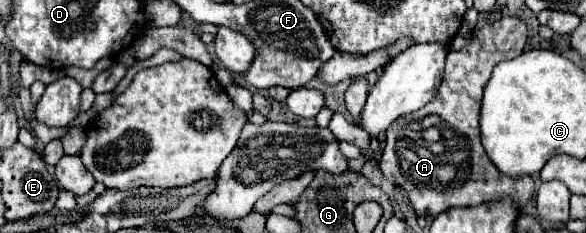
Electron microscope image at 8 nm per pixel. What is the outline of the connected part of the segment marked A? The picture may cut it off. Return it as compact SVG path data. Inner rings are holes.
M503 17L473 31L471 43L465 49L447 53L443 83L433 101L407 117L399 117L399 121L387 129L379 169L393 185L407 191L419 217L437 217L451 207L483 205L503 199L511 199L517 209L523 209L523 205L533 199L533 179L503 177L503 173L491 165L479 139L479 99L491 79L491 71L497 63L523 53L525 41L527 27L515 17ZM429 115L439 117L439 121L435 125L425 125L425 117Z

